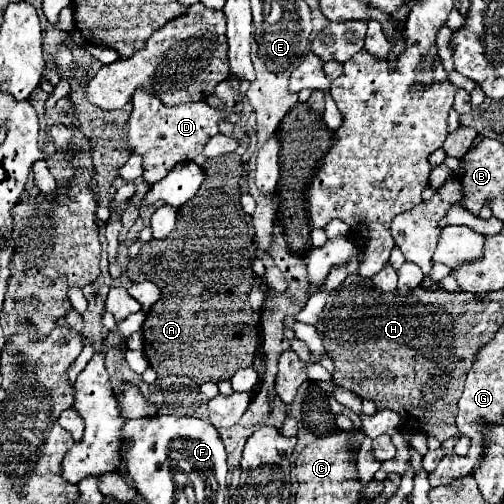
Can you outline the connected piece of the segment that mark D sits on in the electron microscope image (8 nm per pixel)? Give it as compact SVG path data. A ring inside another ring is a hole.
M229 80L219 82L213 90L213 96L221 100L221 106L213 108L205 100L179 104L179 106L163 106L155 96L137 92L133 96L133 112L125 122L127 138L125 150L129 154L139 154L143 158L143 180L153 186L163 180L179 162L191 162L203 154L205 144L219 134L219 122L227 120L235 112L235 94Z

